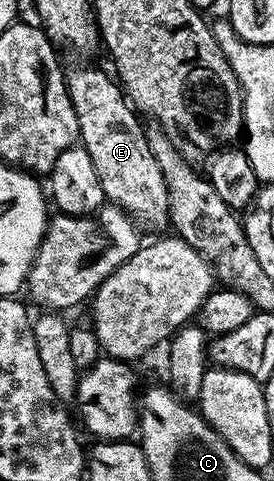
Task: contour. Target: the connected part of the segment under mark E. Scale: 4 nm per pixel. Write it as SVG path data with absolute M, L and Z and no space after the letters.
M87 64L66 69L67 93L77 114L79 140L89 158L93 158L93 170L97 170L104 197L116 208L122 208L140 225L167 228L167 192L161 166L149 150L144 125L136 109L113 79L112 73L107 72L90 68Z

